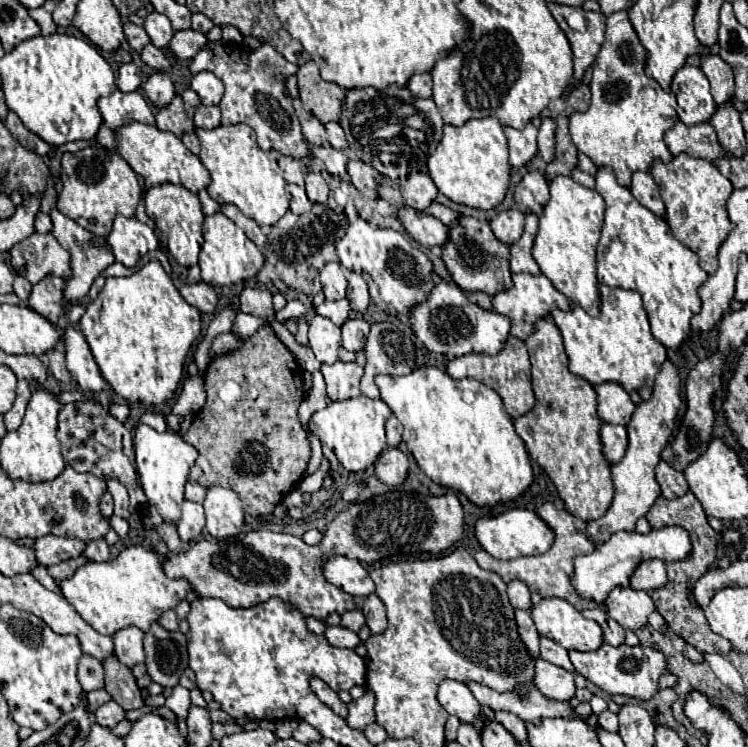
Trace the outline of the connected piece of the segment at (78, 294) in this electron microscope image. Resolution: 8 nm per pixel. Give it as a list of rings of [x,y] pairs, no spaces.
[[[54,208],[54,210],[50,212],[50,218],[52,218],[52,224],[54,224],[52,234],[54,234],[54,236],[58,238],[58,242],[64,244],[64,246],[70,250],[70,254],[72,254],[72,278],[66,280],[64,296],[66,296],[70,302],[74,302],[74,304],[82,304],[82,300],[86,298],[86,294],[88,294],[88,290],[90,290],[94,278],[96,278],[106,266],[110,266],[110,264],[114,262],[114,254],[110,252],[110,246],[108,246],[106,240],[100,240],[100,238],[96,238],[94,234],[90,234],[88,230],[80,228],[72,218],[64,216],[60,210]]]

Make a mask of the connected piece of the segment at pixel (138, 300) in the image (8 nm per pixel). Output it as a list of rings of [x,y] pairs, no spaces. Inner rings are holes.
[[[158,260],[126,278],[106,278],[102,292],[78,322],[102,376],[128,402],[162,404],[180,384],[186,356],[200,336],[200,312],[190,306]]]

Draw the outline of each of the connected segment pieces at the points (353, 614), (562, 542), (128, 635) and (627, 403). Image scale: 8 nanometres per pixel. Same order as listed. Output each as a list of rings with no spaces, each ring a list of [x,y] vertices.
[[[350,610],[350,612],[344,612],[342,614],[342,620],[340,620],[340,624],[342,626],[346,626],[346,628],[350,628],[352,632],[358,633],[362,626],[364,626],[364,614],[362,614],[362,610]]]
[[[546,502],[542,504],[540,508],[536,508],[536,514],[548,524],[548,528],[552,528],[554,532],[554,544],[550,550],[546,550],[544,554],[540,556],[526,556],[526,558],[514,558],[514,560],[496,560],[492,558],[488,552],[484,550],[478,550],[474,554],[474,560],[478,562],[480,568],[484,570],[492,570],[496,572],[504,582],[512,582],[512,580],[522,580],[532,592],[540,592],[544,598],[548,596],[558,596],[558,598],[566,598],[576,610],[592,610],[592,608],[598,608],[598,610],[604,610],[606,612],[606,604],[600,604],[600,602],[594,602],[592,598],[586,598],[586,596],[580,596],[574,586],[572,586],[572,574],[574,574],[574,558],[580,556],[580,554],[592,554],[594,552],[594,542],[588,538],[586,534],[586,522],[578,520],[576,516],[572,516],[566,508],[564,510],[558,510],[552,502]]]
[[[122,628],[112,636],[114,640],[114,652],[122,664],[132,668],[134,664],[144,662],[144,648],[142,648],[144,632],[138,628]]]
[[[604,382],[596,386],[598,392],[598,416],[602,422],[610,424],[628,424],[634,412],[634,402],[630,394],[616,382]]]

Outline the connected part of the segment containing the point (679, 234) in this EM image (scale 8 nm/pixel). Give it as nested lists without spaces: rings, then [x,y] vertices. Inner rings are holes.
[[[688,154],[674,156],[668,164],[662,166],[662,160],[654,160],[652,176],[660,188],[660,196],[666,204],[666,222],[672,234],[690,250],[694,250],[700,258],[700,266],[712,274],[718,268],[718,248],[732,230],[732,222],[728,220],[726,200],[732,194],[732,184],[722,172],[708,164],[706,160],[692,158]]]

